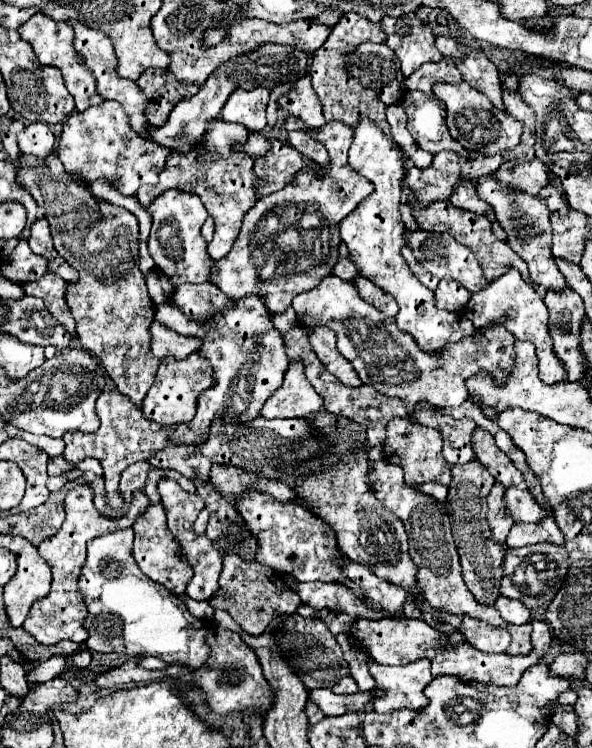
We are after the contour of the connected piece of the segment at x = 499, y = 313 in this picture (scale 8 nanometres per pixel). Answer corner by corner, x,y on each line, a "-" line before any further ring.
509,269
505,275
491,281
485,289
473,293
469,297
469,303
465,305
463,313
479,329
495,323
495,325
501,325
507,331
511,331
517,339
531,341
539,355
539,379
549,385
563,381
563,367
561,367
561,361
553,353
553,341
547,331
547,319
549,319
547,307
545,307
541,295
521,277
521,273
517,269

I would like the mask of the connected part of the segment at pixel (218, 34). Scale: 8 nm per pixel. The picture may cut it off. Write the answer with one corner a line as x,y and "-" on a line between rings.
225,25
219,27
219,31
205,31
205,47
215,47
225,39

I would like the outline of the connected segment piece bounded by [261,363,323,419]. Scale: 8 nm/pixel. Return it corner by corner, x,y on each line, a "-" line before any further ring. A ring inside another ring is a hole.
291,363
283,385
265,401
261,417
265,419
289,419
289,417
309,417
323,407
321,395
315,393
313,385
305,379
303,365

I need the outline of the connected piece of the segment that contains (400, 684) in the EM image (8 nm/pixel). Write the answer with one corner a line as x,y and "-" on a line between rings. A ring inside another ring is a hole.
369,659
369,671
377,681
375,689
381,691
381,695
373,697
373,711
389,713
403,707
419,711
427,705
423,689
433,679
427,659
401,667
385,667

